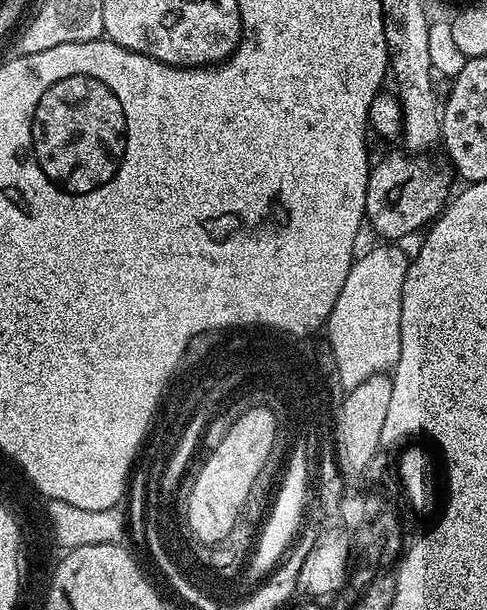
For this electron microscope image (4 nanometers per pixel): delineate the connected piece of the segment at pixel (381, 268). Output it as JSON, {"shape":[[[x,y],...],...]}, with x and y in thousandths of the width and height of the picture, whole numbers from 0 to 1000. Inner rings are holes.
{"shape":[[[780,400],[754,408],[754,421],[723,444],[715,467],[704,470],[686,498],[682,520],[682,559],[696,587],[698,607],[688,615],[706,631],[708,641],[725,639],[745,630],[760,616],[803,608],[821,582],[821,526],[825,525],[825,466],[842,428],[813,400]]]}

